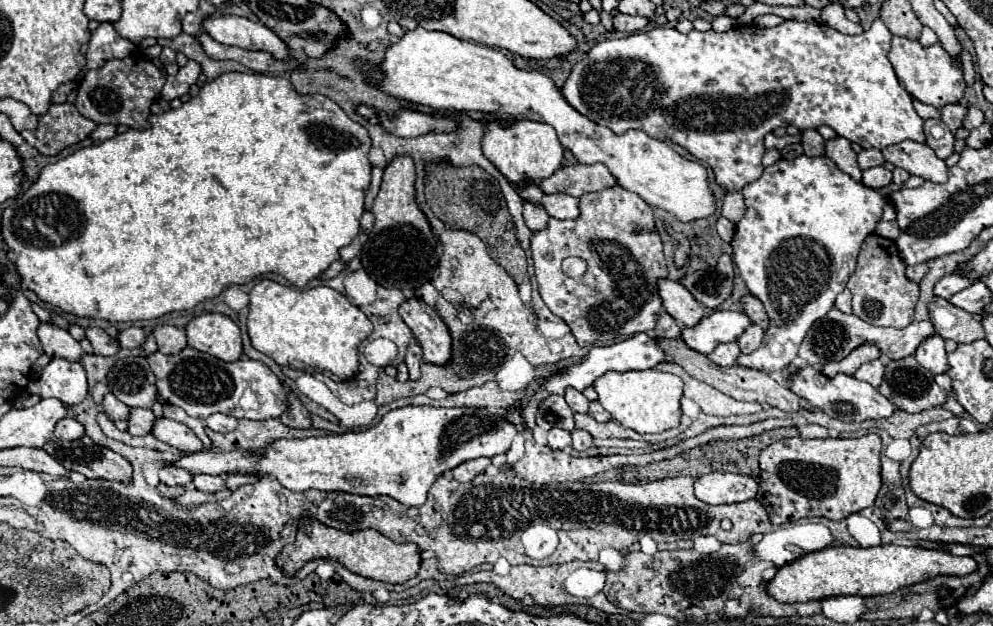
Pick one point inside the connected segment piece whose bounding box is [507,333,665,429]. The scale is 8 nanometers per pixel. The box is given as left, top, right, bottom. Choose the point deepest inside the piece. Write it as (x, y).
(640, 352)

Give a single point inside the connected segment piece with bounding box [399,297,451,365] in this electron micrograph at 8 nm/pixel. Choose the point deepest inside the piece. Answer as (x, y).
(429, 330)

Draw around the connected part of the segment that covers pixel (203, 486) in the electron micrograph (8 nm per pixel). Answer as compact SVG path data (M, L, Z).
M193 475L193 485L199 491L219 491L225 487L225 477L211 477L211 475Z

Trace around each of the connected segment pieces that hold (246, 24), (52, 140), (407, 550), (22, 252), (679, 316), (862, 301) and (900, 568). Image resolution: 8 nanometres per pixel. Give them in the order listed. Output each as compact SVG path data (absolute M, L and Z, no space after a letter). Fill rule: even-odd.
M211 13L203 17L203 29L207 35L211 35L215 41L223 45L237 45L241 49L269 51L277 59L283 59L289 55L287 45L271 29L247 17Z
M73 103L51 105L45 115L39 117L35 131L21 131L21 137L43 155L57 155L69 145L87 139L97 123L83 117Z
M313 521L311 537L307 537L299 529L295 541L281 549L281 557L287 559L282 568L288 577L295 574L296 569L301 569L307 561L323 557L323 559L337 559L349 571L353 571L357 575L363 575L363 577L379 579L379 581L385 581L385 583L405 583L405 581L409 581L409 579L413 579L417 575L419 565L421 565L421 551L419 551L417 545L395 543L389 537L383 537L375 529L347 533L347 531L341 531L341 529L331 529L331 527L327 527L327 525L319 523L319 521Z
M223 73L223 75L219 75L217 79L205 83L205 85L201 87L199 95L193 97L193 99L189 99L187 103L183 103L179 109L171 109L171 111L167 111L167 113L163 113L163 115L151 115L149 125L151 125L151 127L145 129L145 131L127 129L125 133L115 135L113 139L109 139L109 141L105 141L105 143L77 149L73 155L69 155L69 157L65 157L65 159L61 159L61 161L57 161L57 163L53 163L53 165L43 167L43 171L41 171L37 183L33 183L27 193L23 193L21 197L17 197L17 199L15 199L15 205L11 205L11 207L7 207L7 209L3 211L3 219L1 219L3 239L5 239L7 247L9 247L9 251L15 253L15 257L17 257L15 265L17 265L17 271L19 271L19 275L21 275L21 279L23 279L23 283L21 283L23 289L31 289L31 291L35 291L35 293L39 295L41 301L51 303L51 305L63 309L65 313L73 313L73 315L81 315L81 317L107 319L107 321L155 319L155 317L161 317L161 315L171 313L171 311L191 309L191 307L195 307L197 303L201 303L203 299L213 299L213 297L217 297L227 285L243 285L243 283L249 283L253 277L257 277L257 275L261 275L261 273L279 273L279 275L283 275L287 281L291 281L293 285L305 287L311 279L319 277L333 261L339 259L339 249L341 249L341 247L349 245L349 243L357 237L359 227L361 227L361 225L359 225L359 219L361 219L361 215L363 215L363 211L365 211L365 193L367 193L369 181L371 181L371 163L369 163L369 159L367 159L369 149L371 149L371 139L369 139L367 129L365 129L363 125L355 123L353 119L349 119L349 117L345 115L345 111L343 111L335 101L329 99L329 97L320 94L299 95L299 93L295 91L295 87L293 87L287 79L283 79L283 77L271 77L271 75L263 75L263 73ZM325 133L331 137L331 143L327 143L327 139L323 139Z
M665 277L659 279L657 285L659 285L659 295L665 311L681 325L691 327L705 315L703 305L699 305L699 301L679 281Z
M869 235L861 247L855 273L847 281L847 289L853 293L853 313L877 327L907 327L913 319L919 299L919 283L907 279L905 261L899 257L899 249L891 239L881 235Z
M879 545L879 547L827 547L815 553L807 553L793 563L781 567L777 575L769 581L767 591L781 603L799 603L811 599L827 599L833 595L885 595L899 589L923 583L937 575L963 577L977 571L977 561L969 555L957 557L943 549L923 549L923 547L899 547L899 545Z

